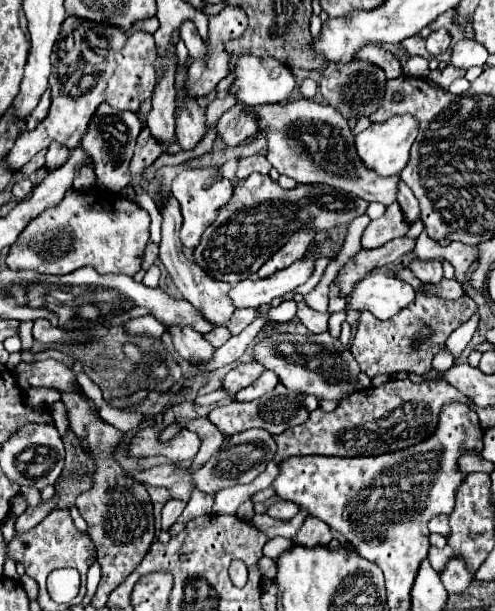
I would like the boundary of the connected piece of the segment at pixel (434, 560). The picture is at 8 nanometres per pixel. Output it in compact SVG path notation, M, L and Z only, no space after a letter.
M446 545L444 549L439 549L436 546L430 546L430 555L428 555L428 561L430 565L434 567L436 573L442 573L446 563L452 559L452 557L458 557L458 553L452 549L452 547Z

